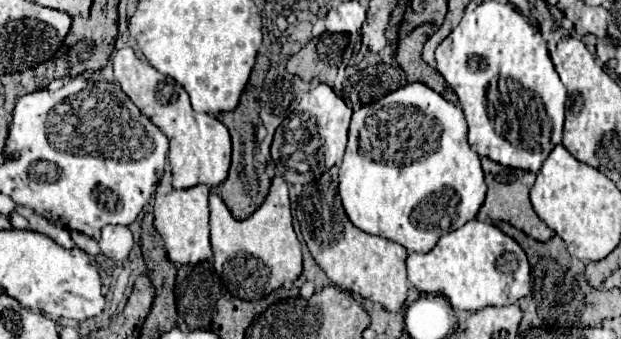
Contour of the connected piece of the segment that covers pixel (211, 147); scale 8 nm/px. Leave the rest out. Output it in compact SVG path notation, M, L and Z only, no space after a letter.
M122 47L114 53L114 77L122 91L132 99L132 103L168 137L172 163L174 189L188 189L194 185L220 185L228 177L230 167L230 133L228 129L208 113L196 113L190 107L190 97L182 85L172 77L156 71L148 61L140 61L130 47Z

